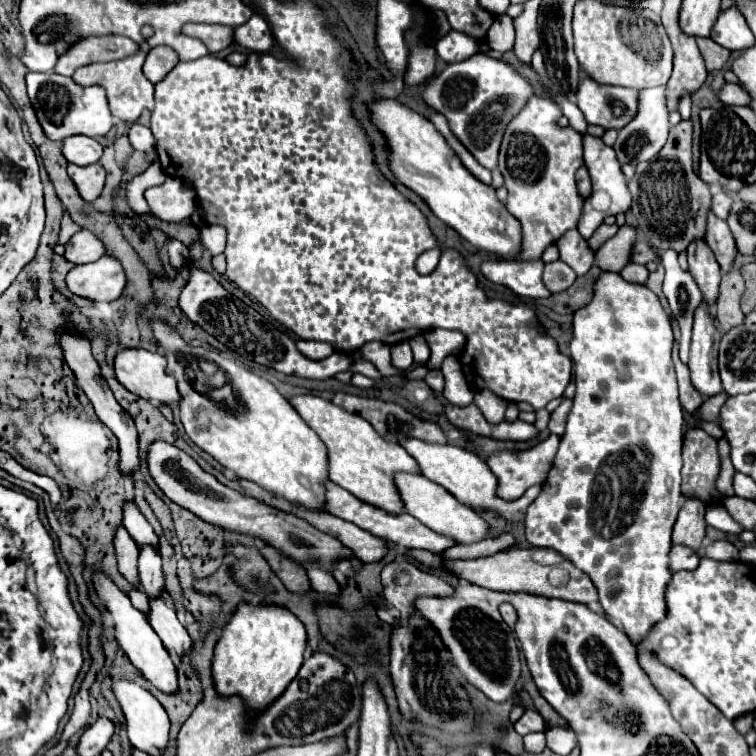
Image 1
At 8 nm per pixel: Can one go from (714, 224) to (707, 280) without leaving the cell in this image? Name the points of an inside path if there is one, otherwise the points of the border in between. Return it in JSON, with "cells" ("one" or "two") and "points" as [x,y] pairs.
{"cells":"two","points":[[705,238],[708,242],[708,245],[710,246],[710,249],[713,251],[713,254],[716,256],[721,272],[723,274]]}

